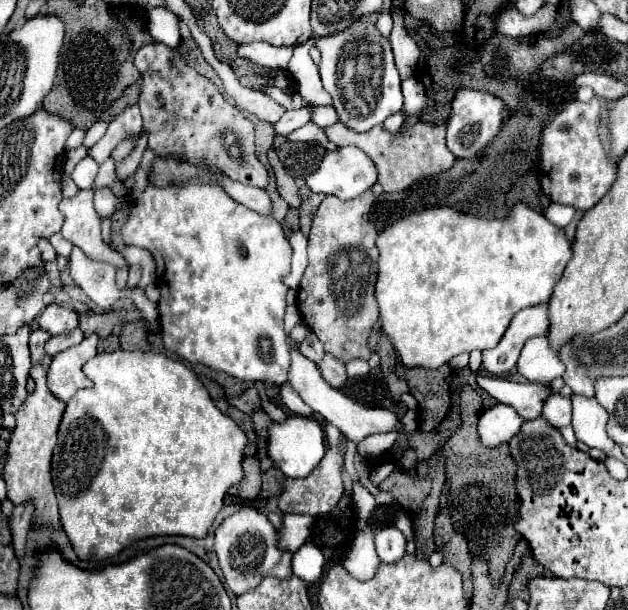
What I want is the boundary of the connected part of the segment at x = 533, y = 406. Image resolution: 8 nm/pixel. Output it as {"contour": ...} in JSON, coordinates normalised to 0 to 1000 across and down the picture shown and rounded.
{"contour":[[[752,575],[745,600],[748,605],[755,605],[758,625],[771,641],[777,641],[787,654],[793,654],[793,661],[818,667],[822,677],[838,690],[860,684],[863,661],[873,651],[869,631],[857,631],[857,628],[844,628],[844,625],[818,628],[818,625],[793,621],[793,618],[768,618],[761,611],[764,593],[766,575]]]}

